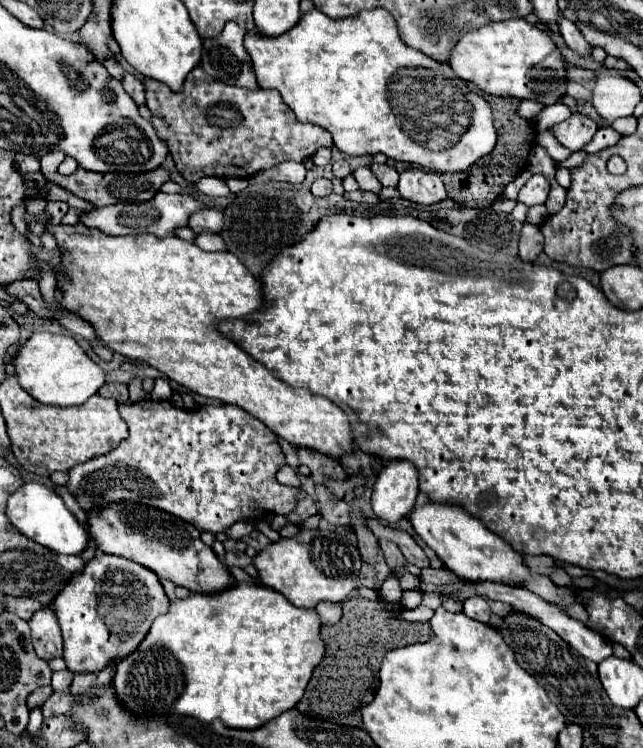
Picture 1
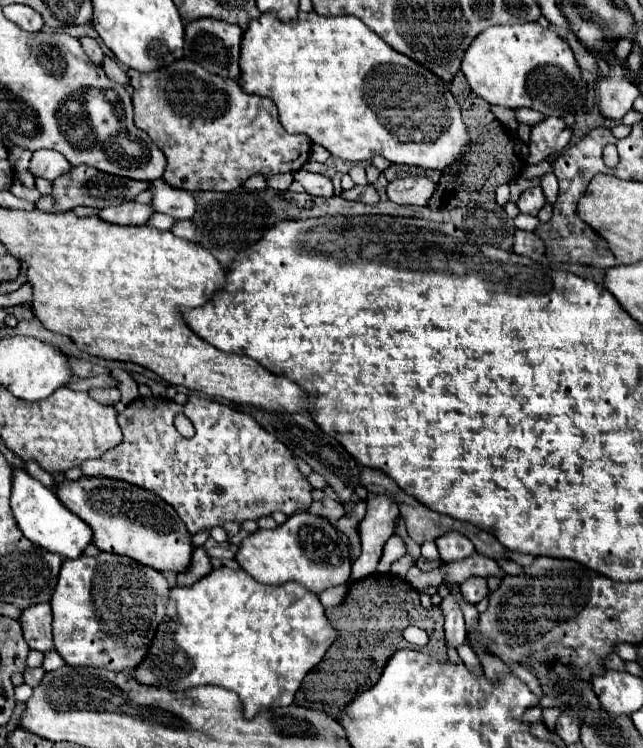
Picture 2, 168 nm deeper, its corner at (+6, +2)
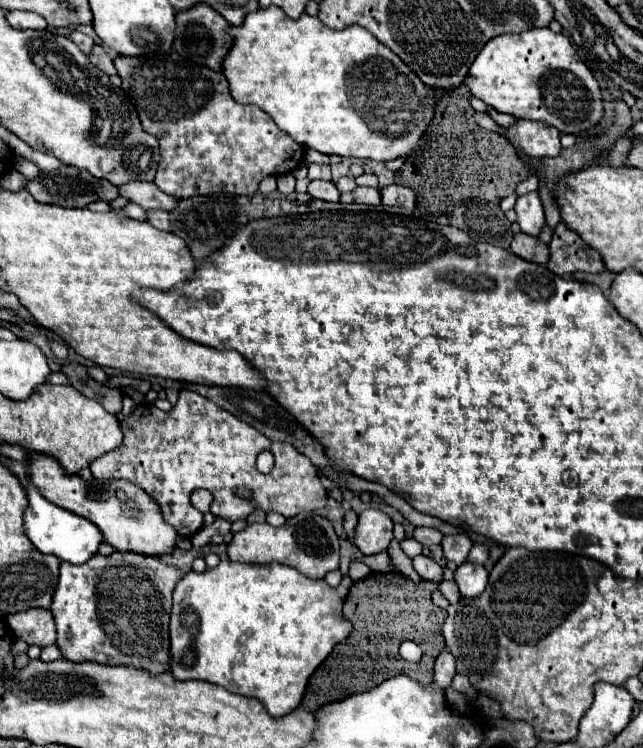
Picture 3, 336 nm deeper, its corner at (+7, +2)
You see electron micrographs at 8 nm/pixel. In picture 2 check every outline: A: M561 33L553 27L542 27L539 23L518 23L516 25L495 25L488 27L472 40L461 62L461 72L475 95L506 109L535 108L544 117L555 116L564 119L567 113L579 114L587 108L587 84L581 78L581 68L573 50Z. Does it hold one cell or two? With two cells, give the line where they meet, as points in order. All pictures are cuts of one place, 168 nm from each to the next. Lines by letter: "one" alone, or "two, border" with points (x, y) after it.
A: one

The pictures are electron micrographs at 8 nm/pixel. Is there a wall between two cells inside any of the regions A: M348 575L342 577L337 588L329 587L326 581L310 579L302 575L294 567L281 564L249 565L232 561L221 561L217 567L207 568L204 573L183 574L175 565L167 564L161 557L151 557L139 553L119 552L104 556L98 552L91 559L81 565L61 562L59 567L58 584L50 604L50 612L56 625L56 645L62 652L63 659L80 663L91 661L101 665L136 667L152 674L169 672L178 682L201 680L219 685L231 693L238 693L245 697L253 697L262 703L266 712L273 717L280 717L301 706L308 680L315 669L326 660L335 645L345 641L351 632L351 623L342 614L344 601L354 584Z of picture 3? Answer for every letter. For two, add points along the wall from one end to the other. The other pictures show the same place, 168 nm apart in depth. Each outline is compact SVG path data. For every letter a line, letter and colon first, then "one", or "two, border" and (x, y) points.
A: two, border (183, 574), (172, 590), (172, 603), (168, 619), (169, 666), (166, 669), (167, 671)

